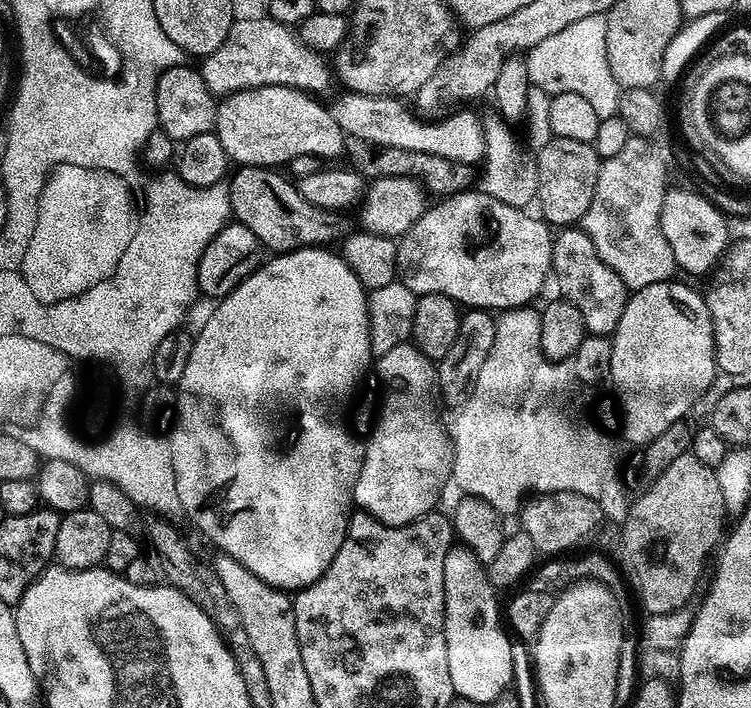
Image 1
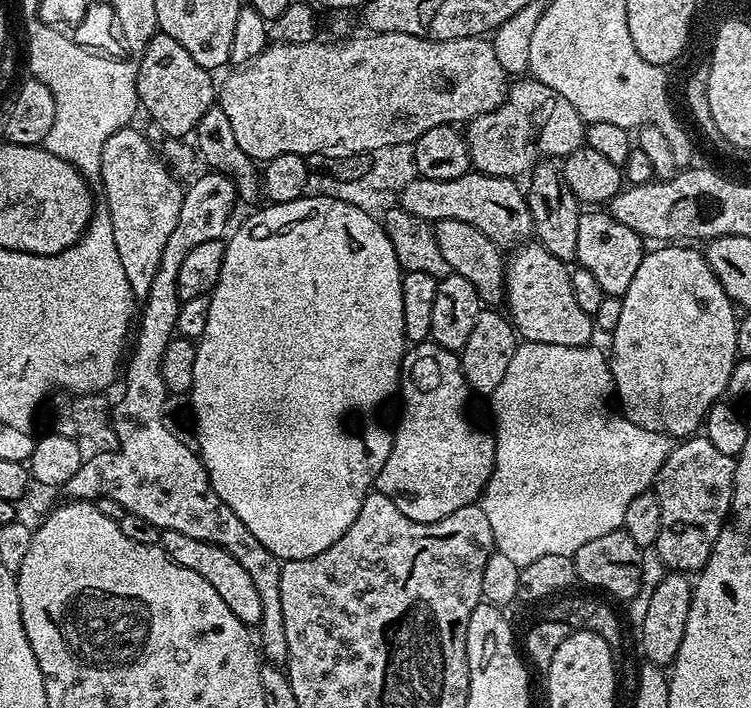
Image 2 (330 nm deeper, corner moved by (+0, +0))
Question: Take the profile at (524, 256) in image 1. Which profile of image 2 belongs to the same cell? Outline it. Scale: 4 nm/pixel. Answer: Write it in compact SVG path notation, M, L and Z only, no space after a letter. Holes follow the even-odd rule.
M539 242L525 243L513 252L516 253L509 255L506 260L506 312L517 333L527 342L546 342L550 346L591 345L594 320L586 314L586 310L582 310L582 306L578 306L574 298L569 265L550 254Z

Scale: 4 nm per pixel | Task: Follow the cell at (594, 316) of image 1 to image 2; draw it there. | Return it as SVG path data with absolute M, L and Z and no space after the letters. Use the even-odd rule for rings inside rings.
M584 210L578 218L578 248L575 263L579 267L590 270L594 274L594 279L598 281L598 286L602 286L605 296L623 297L626 290L630 290L630 282L634 282L634 274L638 271L638 266L642 266L642 258L646 251L646 241L630 226L622 226L606 210Z

